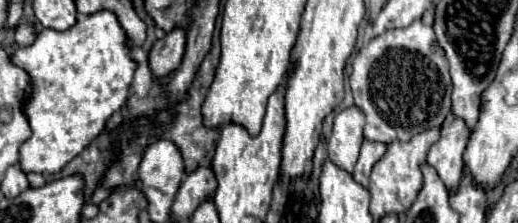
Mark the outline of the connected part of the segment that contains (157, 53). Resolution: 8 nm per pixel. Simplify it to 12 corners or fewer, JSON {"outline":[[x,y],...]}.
{"outline":[[181,27],[149,51],[153,75],[167,77],[183,59]]}

